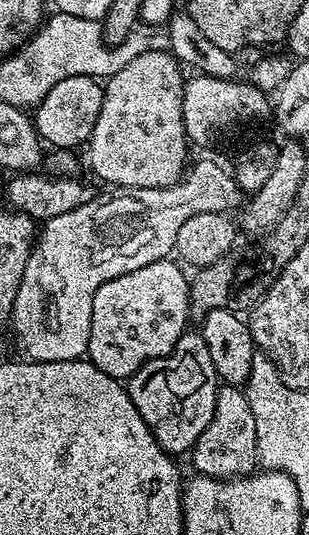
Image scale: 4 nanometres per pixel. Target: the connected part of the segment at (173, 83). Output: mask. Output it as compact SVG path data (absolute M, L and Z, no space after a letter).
M150 49L135 61L127 61L119 73L104 84L105 96L95 121L95 129L87 140L89 167L105 183L122 187L170 187L181 182L187 171L185 154L191 148L191 140L185 131L184 97L186 76L181 76L182 64L168 50Z

